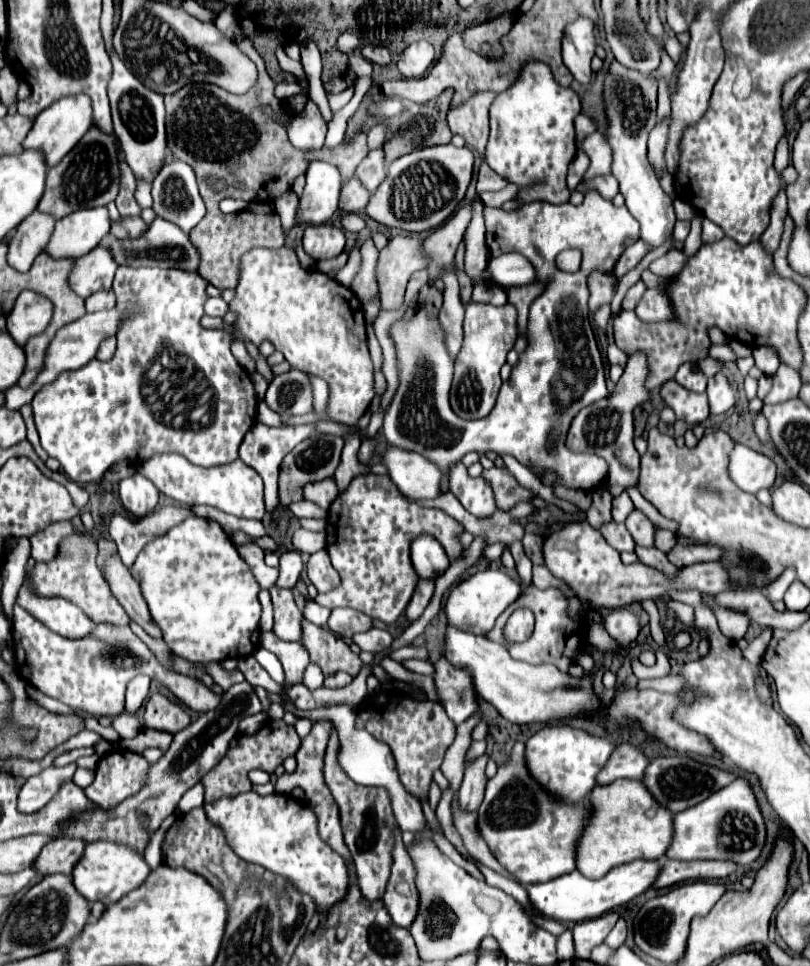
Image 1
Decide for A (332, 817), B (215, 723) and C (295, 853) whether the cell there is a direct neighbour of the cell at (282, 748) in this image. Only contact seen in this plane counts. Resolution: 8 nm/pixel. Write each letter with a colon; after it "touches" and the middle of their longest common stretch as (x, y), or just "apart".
A: touches (298, 748)
B: touches (220, 758)
C: touches (227, 797)

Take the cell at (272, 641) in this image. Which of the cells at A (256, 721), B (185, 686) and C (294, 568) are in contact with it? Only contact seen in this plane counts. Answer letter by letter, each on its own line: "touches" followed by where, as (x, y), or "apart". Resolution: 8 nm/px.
A: apart
B: apart
C: apart

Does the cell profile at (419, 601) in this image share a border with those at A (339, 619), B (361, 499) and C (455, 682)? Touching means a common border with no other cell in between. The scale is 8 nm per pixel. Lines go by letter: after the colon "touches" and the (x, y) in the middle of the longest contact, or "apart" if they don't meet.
A: apart
B: touches (411, 595)
C: apart

